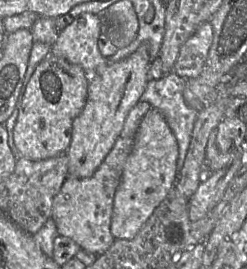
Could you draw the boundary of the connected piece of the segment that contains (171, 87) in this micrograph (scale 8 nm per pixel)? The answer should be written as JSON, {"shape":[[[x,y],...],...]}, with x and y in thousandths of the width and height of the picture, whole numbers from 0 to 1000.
{"shape":[[[704,268],[640,297],[599,294],[563,372],[636,405],[700,491],[721,535],[717,647],[745,613],[798,435],[798,416],[745,368],[749,301]]]}

